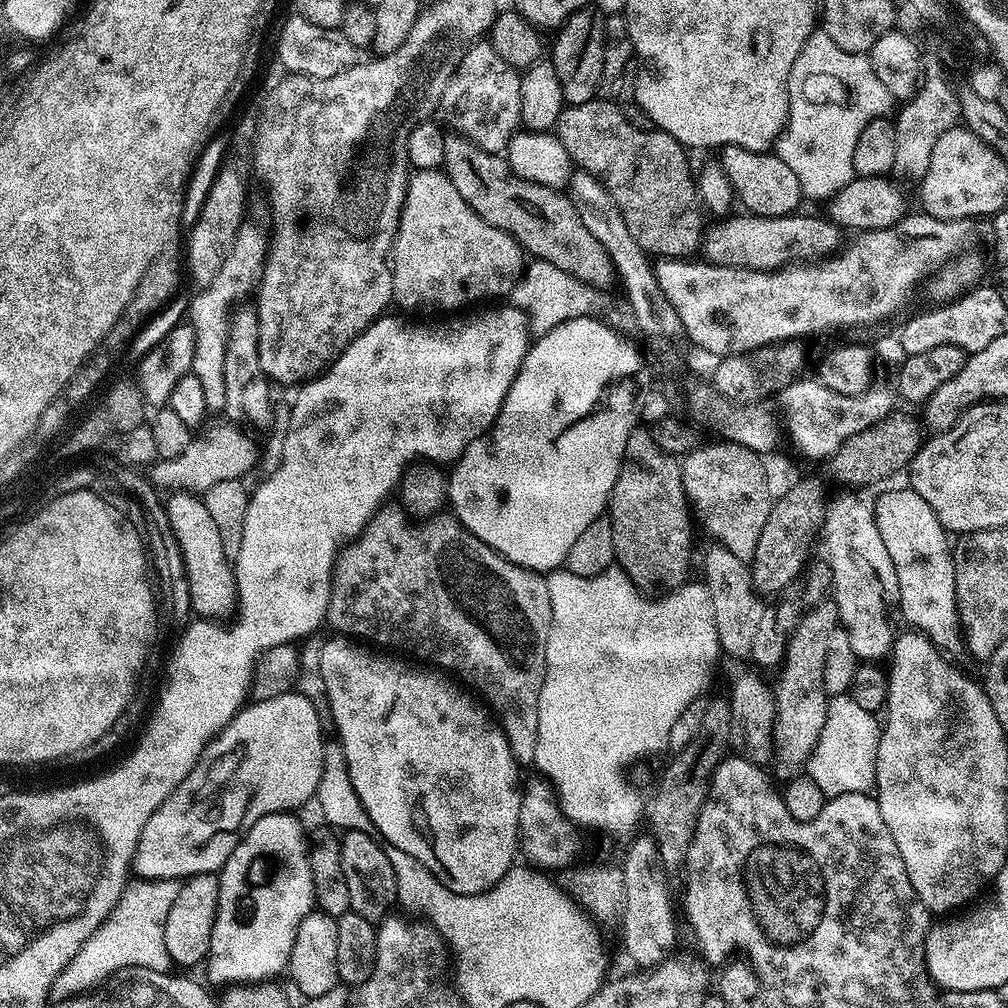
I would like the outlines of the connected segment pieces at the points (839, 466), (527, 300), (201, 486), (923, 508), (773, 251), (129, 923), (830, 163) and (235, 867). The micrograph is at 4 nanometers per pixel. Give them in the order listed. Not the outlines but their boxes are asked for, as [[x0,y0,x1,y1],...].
[[826,410,925,490],[510,259,593,338],[146,422,258,494],[874,486,960,649],[702,214,842,271],[50,880,179,1002],[774,30,893,201],[206,812,316,986]]

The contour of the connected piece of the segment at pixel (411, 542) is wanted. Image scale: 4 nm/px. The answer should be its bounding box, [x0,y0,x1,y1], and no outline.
[327,502,552,765]

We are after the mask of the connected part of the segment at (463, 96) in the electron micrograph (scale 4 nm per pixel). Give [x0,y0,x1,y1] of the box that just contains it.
[440,43,521,153]

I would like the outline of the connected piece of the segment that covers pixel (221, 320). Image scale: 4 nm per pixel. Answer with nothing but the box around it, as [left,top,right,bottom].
[187,226,267,385]

